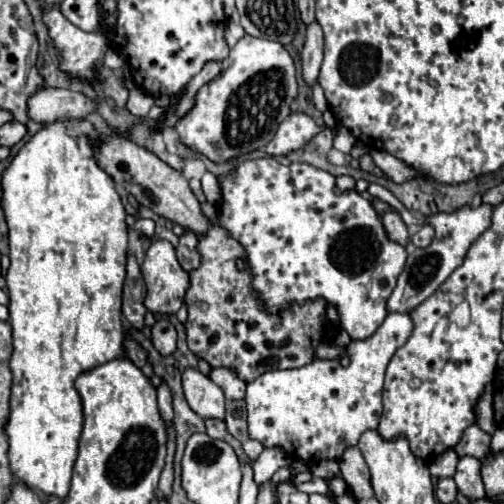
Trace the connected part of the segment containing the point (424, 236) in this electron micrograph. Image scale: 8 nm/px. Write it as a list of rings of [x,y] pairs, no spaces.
[[[425,224],[415,236],[411,236],[411,242],[415,248],[427,248],[433,240],[433,228],[429,224]]]

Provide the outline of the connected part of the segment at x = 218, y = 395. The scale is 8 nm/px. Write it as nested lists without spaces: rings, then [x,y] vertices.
[[[185,370],[183,372],[183,392],[189,406],[201,418],[217,418],[225,420],[225,396],[219,386],[215,386],[207,376],[199,370]]]

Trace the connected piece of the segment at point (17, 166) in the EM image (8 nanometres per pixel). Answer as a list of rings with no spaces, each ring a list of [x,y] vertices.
[[[67,118],[67,120],[55,120],[51,124],[45,124],[35,136],[31,136],[25,146],[13,156],[11,164],[5,168],[1,176],[1,208],[5,214],[5,222],[9,228],[9,258],[11,266],[7,270],[5,279],[9,294],[9,324],[13,328],[13,358],[11,358],[11,372],[13,372],[13,386],[11,386],[11,416],[7,424],[7,436],[9,436],[9,464],[11,472],[17,480],[27,484],[29,488],[37,488],[43,494],[55,494],[59,498],[65,498],[69,492],[71,472],[73,464],[77,460],[77,442],[83,428],[83,408],[81,398],[75,390],[75,380],[79,374],[93,370],[95,366],[101,366],[115,358],[127,358],[125,346],[123,346],[123,324],[121,324],[121,290],[123,290],[123,278],[125,278],[125,258],[127,258],[127,224],[125,224],[125,208],[121,204],[121,198],[115,190],[115,182],[109,174],[105,174],[95,160],[95,144],[99,144],[101,134],[97,132],[95,124],[85,118]]]

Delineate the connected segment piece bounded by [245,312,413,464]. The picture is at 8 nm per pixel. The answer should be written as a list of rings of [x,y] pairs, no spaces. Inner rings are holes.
[[[389,314],[379,330],[367,340],[353,340],[347,346],[351,352],[351,364],[341,366],[337,360],[315,360],[307,366],[293,370],[273,370],[257,380],[247,384],[247,410],[249,410],[249,438],[259,440],[265,448],[277,446],[283,450],[303,450],[305,462],[321,462],[321,460],[337,460],[345,452],[347,446],[355,446],[359,436],[365,430],[373,430],[381,418],[381,392],[383,392],[383,376],[385,368],[397,348],[405,344],[413,332],[413,320],[409,314]]]

